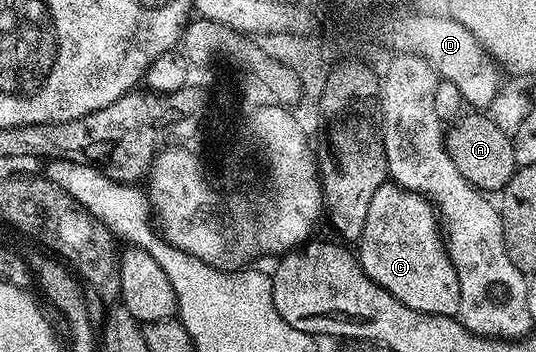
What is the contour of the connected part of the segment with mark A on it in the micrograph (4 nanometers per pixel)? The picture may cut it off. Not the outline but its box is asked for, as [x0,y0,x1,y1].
[446,115,516,194]

